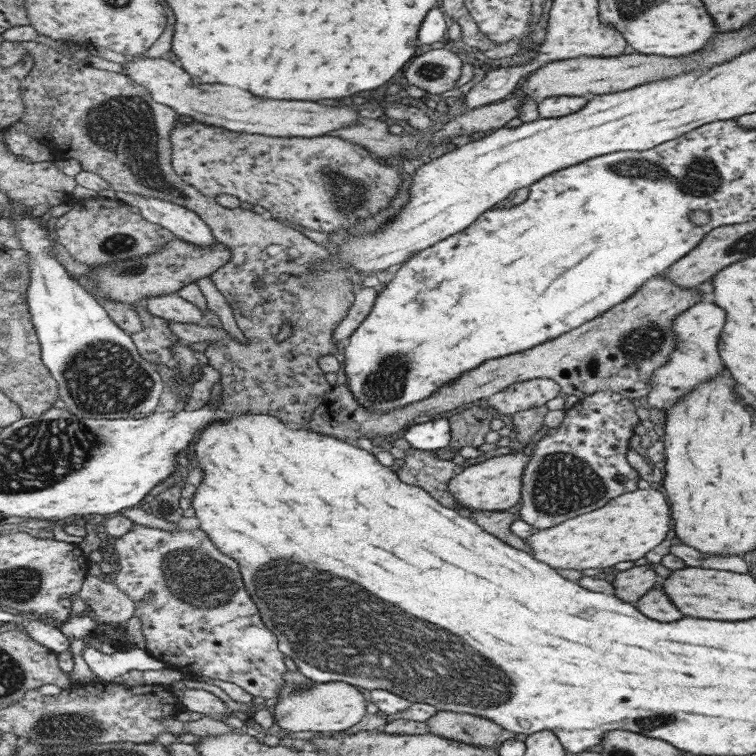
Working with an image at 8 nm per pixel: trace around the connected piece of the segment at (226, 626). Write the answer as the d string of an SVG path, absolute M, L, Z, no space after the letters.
M135 523L134 528L128 534L116 540L113 548L116 553L115 559L120 565L120 570L119 572L117 571L114 583L135 601L135 616L141 620L142 633L146 640L145 650L147 652L159 658L167 667L177 669L184 674L207 676L212 679L233 682L233 684L238 685L251 695L261 696L264 699L279 696L279 692L285 688L285 674L288 672L287 666L285 666L286 655L280 650L280 639L265 624L258 604L252 600L251 594L245 590L243 578L241 578L241 568L237 560L220 552L216 544L209 539L207 533L199 528L191 531L179 530L166 532Z

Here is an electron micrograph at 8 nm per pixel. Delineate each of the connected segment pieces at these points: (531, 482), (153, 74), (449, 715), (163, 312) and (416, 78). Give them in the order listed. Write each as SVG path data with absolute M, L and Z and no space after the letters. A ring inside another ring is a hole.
M595 391L592 395L586 396L585 398L578 400L576 404L571 407L564 416L562 423L555 428L548 429L548 432L539 440L532 445L531 455L528 462L528 466L525 467L525 474L523 475L523 498L520 508L520 519L533 526L537 531L543 531L549 528L554 528L561 524L564 524L571 518L575 519L579 514L585 514L585 512L591 512L591 510L597 510L601 508L607 500L616 498L616 496L624 495L625 493L635 491L635 484L637 484L637 472L627 464L625 460L625 452L629 448L629 438L635 436L633 430L635 430L635 424L639 424L639 416L635 414L635 406L625 400L620 393L614 393L611 391ZM617 476L623 476L624 481L619 481Z
M140 55L131 58L130 62L122 66L126 71L125 75L141 86L149 88L156 102L175 109L179 115L193 117L200 123L232 131L276 137L315 138L329 135L329 132L337 131L339 128L357 126L359 120L367 115L364 112L357 112L351 106L321 106L317 102L305 100L257 98L255 94L245 92L237 86L225 86L223 94L223 84L217 84L213 92L209 85L195 86L191 76L171 60L161 57L145 58Z
M439 711L433 718L429 718L425 723L431 727L431 733L434 735L470 745L477 745L479 747L489 747L495 749L497 752L499 746L501 746L505 740L511 740L511 738L517 736L517 733L507 731L503 725L491 719L460 712Z
M175 294L165 296L151 296L144 299L142 304L149 308L149 311L156 316L178 323L197 324L203 323L201 310L192 302L186 301Z
M431 50L413 60L409 69L406 69L404 78L428 95L439 95L454 88L461 76L463 65L461 58L451 50Z

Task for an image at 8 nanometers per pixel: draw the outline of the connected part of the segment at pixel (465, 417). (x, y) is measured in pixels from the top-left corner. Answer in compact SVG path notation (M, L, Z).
M472 404L466 406L462 411L449 418L452 430L451 446L439 449L437 454L443 460L451 460L457 454L457 450L461 450L461 448L483 446L487 442L485 440L487 434L491 432L493 418L496 418L495 414L489 412L487 408Z

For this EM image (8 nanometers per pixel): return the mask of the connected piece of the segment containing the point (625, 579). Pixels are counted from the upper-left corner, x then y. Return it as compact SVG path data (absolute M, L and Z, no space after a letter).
M650 565L634 566L624 572L617 572L612 580L613 596L634 604L651 590L656 581L656 574Z

